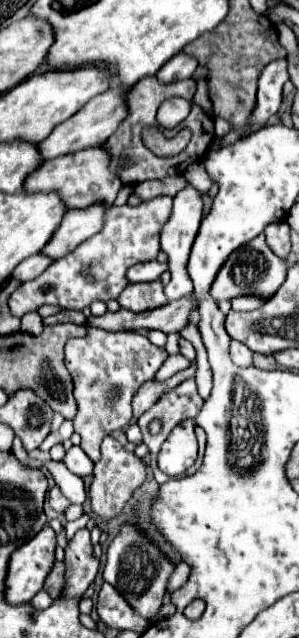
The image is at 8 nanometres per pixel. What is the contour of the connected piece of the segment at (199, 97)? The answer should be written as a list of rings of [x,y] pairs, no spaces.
[[[200,81],[200,83],[198,83],[196,95],[194,95],[194,103],[196,103],[196,105],[200,105],[204,113],[212,115],[212,103],[210,103],[210,97],[208,97],[208,87],[206,87],[206,81]]]

